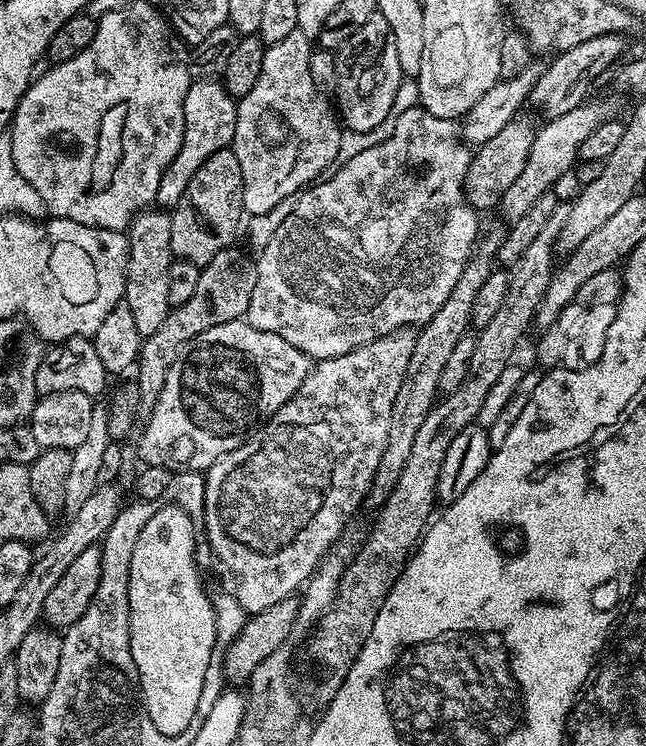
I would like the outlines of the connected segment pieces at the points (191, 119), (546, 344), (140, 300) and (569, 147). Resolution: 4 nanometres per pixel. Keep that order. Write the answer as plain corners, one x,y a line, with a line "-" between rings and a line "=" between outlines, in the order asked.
196,78
189,84
186,102
184,103
182,146
178,150
174,162
170,162
170,166
166,166
166,174
162,174
162,182
158,182
158,194
155,203
161,209
171,210
175,208
176,203
182,198
182,194
186,194
186,186
190,186
190,178
194,178
196,171
202,167
202,162
206,162
206,158
210,158
210,154
218,154
218,150
231,145
234,138
234,126
236,125
236,106
237,101
226,91
219,79
=
615,267
604,268
594,278
582,282
578,294
574,294
571,304
558,314
558,318
549,328
539,333
540,341
536,344
536,356
545,365
545,369
586,368
596,363
610,326
616,317
620,297
624,294
624,281
=
145,210
134,217
127,229
128,265
124,283
123,303
130,306
130,314
138,326
141,338
154,334
162,326
166,314
172,309
170,302
170,266
174,259
170,246
171,215
164,210
=
589,99
587,102
577,106
574,110
569,110
567,114
558,114
558,118
553,120
545,119
544,125
541,123
536,130
534,146
530,146
530,158
526,158
526,166
522,169
522,174
518,174
516,181
502,194
498,205
498,212
505,216
508,222
522,218
526,210
530,210
530,205
546,191
555,189
556,183
564,175
573,171
577,163
580,147
588,135
602,122
613,119
617,115
616,108
608,100

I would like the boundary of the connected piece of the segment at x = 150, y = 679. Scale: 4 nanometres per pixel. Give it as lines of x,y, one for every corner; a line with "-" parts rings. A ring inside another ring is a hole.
168,502
159,505
153,517
143,526
139,532
138,541
134,544
134,552
131,555
130,574
128,575
128,601
130,602
130,654
134,658
136,678
138,681
138,696
142,701
142,710
153,718
160,716
185,716
191,718
201,711
200,700
205,699
204,683
206,682
206,670
210,666
210,654
216,649
216,610
213,597
208,597
204,584
200,581
200,572
196,564
196,540
194,538
195,521
175,504

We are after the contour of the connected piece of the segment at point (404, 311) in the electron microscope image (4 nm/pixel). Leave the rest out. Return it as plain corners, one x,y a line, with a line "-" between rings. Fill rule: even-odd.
419,106
395,117
394,123
396,125
393,126
392,133
385,140
377,139
369,148
361,152
353,151
352,157
348,161
345,159
331,175
303,189
295,197
291,205
293,208
285,214
284,221
273,230
272,237
265,242
264,249
256,260
258,282
254,282
254,294
250,297
246,317
248,323
263,332
278,334
278,338
286,338
290,346
298,346
298,350
312,357
313,361
338,358
358,346
369,344
383,336
391,336
400,328
422,326
427,320
434,318
442,302
450,298
450,290
454,290
458,278
462,278
462,270
472,256
478,233
481,231
480,220
476,217
479,216
477,209
464,199
464,179
474,152
462,139
461,125
454,120
434,118
434,114

